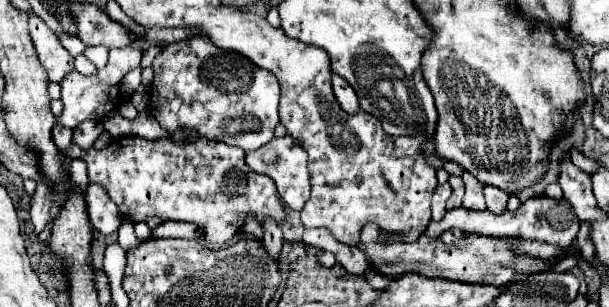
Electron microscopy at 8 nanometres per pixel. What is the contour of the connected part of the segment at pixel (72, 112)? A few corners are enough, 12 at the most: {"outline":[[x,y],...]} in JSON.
{"outline":[[109,50],[93,76],[71,70],[61,84],[59,124],[101,122],[121,104],[119,86],[141,50]]}

